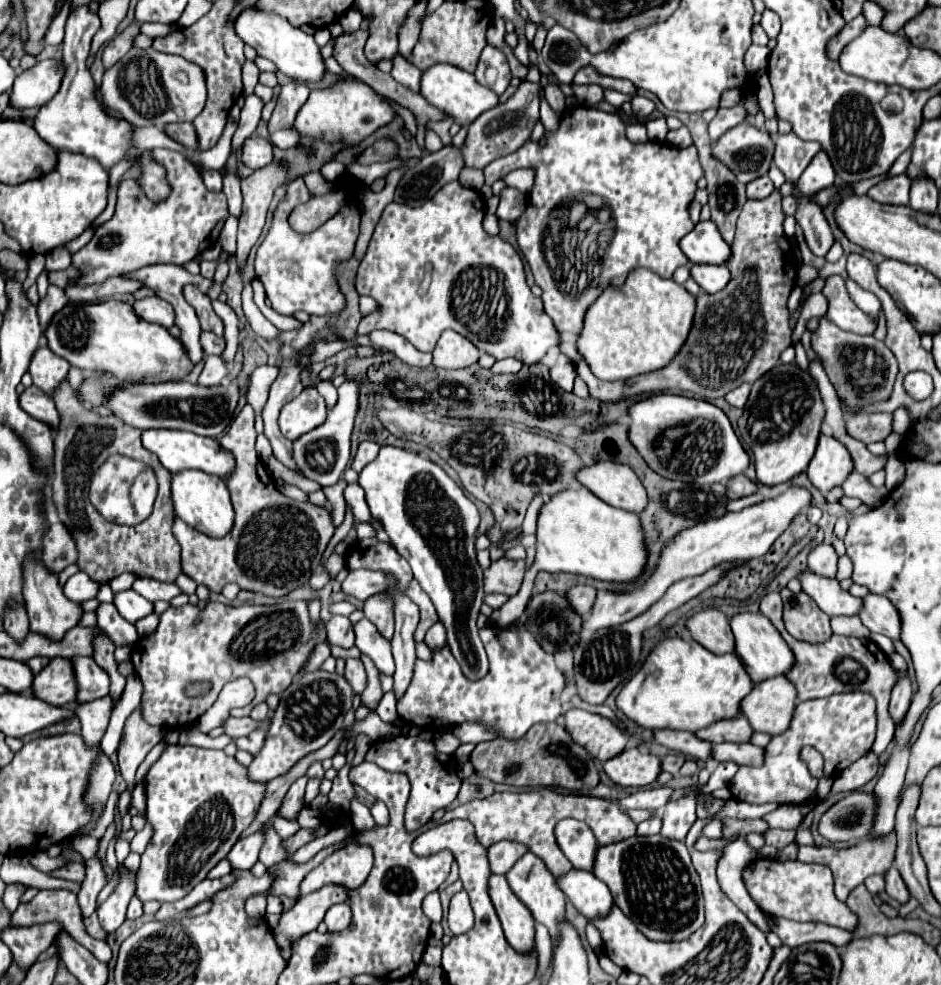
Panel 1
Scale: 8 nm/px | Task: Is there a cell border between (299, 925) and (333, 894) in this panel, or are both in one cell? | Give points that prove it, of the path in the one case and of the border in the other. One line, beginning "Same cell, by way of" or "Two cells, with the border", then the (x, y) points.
Same cell, by way of (303, 914), (328, 891)

